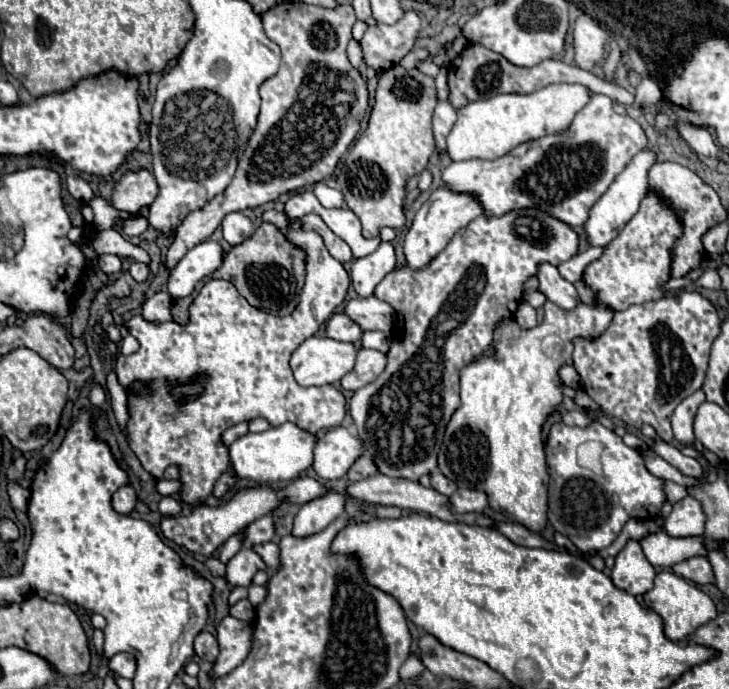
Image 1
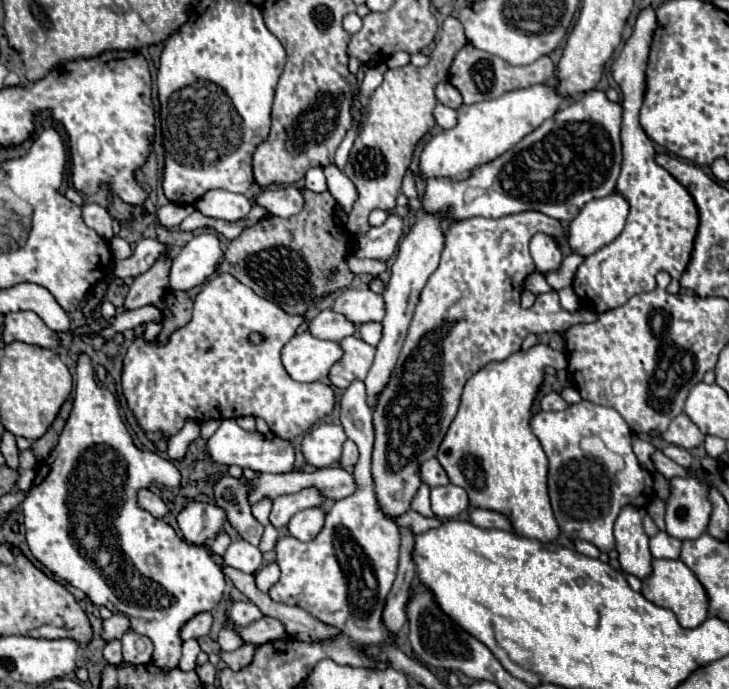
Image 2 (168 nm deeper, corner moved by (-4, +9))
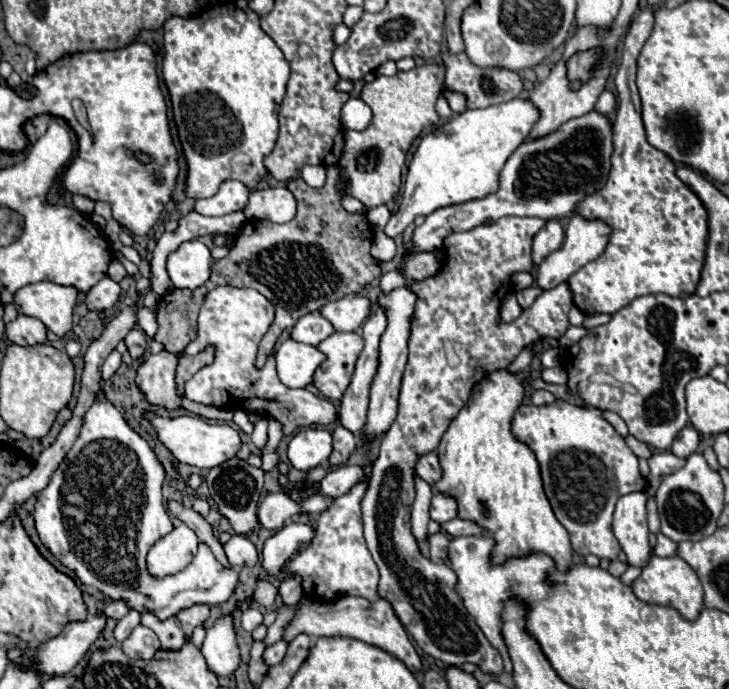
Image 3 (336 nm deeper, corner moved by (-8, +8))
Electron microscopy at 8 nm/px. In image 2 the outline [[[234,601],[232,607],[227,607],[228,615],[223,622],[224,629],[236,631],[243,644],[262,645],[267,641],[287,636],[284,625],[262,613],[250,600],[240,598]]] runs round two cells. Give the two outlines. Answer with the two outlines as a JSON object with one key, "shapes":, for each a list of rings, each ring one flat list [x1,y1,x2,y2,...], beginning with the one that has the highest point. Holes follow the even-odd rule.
{"shapes":[[[240,598,242,601,234,601,232,607,227,607,228,615,234,623,245,625,261,619,262,613,250,600]],[[225,616,223,622,224,629,236,631,243,644,262,645,267,641,283,638,287,636,284,625,271,617,262,616,261,619,254,620,253,623,241,625,234,623,234,620]]]}

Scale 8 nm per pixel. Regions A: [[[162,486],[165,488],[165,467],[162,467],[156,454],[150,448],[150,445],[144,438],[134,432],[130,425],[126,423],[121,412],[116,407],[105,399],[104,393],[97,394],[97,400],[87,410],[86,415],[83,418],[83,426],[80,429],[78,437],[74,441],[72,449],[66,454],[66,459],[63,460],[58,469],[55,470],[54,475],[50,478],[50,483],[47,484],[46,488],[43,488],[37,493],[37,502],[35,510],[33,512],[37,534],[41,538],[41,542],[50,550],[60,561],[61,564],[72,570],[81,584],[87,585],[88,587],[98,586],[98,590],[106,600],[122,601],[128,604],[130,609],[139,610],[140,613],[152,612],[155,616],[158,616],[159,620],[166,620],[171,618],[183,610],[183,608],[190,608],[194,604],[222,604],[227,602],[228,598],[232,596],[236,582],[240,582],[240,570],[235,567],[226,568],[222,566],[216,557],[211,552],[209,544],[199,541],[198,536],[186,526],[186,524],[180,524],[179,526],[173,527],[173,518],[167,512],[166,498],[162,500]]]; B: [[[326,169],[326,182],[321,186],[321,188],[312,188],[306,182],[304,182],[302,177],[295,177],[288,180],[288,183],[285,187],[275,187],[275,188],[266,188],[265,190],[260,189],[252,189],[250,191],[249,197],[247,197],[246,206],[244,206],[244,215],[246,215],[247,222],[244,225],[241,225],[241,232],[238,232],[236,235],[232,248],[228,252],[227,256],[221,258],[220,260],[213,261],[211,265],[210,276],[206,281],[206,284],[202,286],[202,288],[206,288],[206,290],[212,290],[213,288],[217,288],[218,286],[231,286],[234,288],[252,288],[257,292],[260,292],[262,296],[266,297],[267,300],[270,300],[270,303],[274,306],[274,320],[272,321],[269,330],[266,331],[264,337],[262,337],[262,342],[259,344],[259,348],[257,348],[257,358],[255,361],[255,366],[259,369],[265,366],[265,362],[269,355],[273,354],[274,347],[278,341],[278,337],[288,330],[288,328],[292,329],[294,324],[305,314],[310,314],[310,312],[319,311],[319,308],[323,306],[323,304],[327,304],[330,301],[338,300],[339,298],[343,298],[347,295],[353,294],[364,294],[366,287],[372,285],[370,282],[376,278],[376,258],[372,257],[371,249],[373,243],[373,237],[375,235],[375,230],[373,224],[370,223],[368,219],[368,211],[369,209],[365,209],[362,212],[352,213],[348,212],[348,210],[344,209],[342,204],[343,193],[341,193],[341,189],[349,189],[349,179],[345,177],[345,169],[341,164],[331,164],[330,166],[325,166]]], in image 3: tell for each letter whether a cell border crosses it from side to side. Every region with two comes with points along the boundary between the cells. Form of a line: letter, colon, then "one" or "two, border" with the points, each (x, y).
A: two, border (173, 527), (147, 551), (145, 567), (154, 578), (180, 571), (193, 558), (199, 541)
B: two, border (284, 187), (295, 199), (296, 211), (292, 219), (284, 222), (264, 219), (247, 221)

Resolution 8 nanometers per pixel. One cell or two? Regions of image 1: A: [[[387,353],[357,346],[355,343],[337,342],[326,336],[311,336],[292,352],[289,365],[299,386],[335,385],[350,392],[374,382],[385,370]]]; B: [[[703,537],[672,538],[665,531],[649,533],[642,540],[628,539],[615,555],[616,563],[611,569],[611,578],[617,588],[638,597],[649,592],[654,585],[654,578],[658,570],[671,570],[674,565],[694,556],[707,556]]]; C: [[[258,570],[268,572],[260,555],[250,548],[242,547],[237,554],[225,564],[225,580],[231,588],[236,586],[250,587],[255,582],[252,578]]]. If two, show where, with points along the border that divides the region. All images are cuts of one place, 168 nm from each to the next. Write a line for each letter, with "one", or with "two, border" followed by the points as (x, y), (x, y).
A: two, border (358, 346), (353, 366), (339, 380), (338, 385)
B: two, border (639, 540), (643, 554), (658, 569)
C: one

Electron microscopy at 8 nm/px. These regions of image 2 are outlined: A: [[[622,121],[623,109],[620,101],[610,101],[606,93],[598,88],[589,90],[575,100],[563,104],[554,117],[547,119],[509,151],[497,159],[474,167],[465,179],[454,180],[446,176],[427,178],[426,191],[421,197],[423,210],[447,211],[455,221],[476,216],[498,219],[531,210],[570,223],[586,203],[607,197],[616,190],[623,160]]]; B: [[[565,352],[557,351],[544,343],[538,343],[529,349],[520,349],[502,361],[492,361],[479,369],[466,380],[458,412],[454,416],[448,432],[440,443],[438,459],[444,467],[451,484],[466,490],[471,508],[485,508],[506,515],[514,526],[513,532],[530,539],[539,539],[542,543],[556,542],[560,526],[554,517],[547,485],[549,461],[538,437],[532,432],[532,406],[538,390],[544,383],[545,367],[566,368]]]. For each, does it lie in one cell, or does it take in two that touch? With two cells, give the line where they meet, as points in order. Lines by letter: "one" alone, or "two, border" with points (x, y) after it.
A: one
B: one

